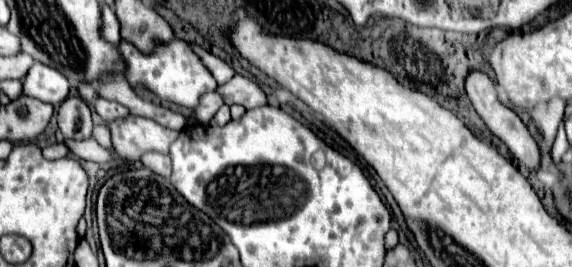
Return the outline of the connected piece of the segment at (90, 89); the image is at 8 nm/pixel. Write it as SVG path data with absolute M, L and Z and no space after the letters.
M86 82L84 84L79 84L77 88L80 98L82 98L84 101L88 101L87 103L89 105L93 104L98 97L97 90L92 84L90 86L90 83Z

